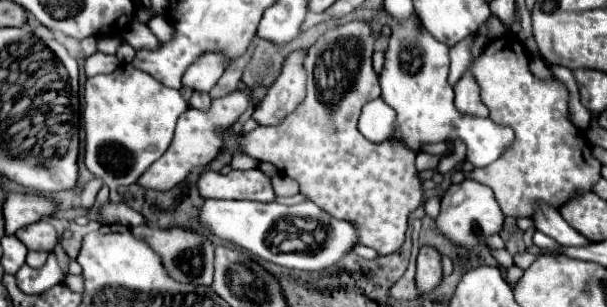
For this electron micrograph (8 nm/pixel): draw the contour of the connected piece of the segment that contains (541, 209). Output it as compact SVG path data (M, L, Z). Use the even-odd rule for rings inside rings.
M537 205L535 211L537 213L533 215L533 219L535 219L537 229L543 231L545 235L549 235L551 239L555 239L559 245L563 245L563 247L585 247L591 243L585 235L577 233L561 217L561 213L557 213L557 209L553 209L549 205Z

